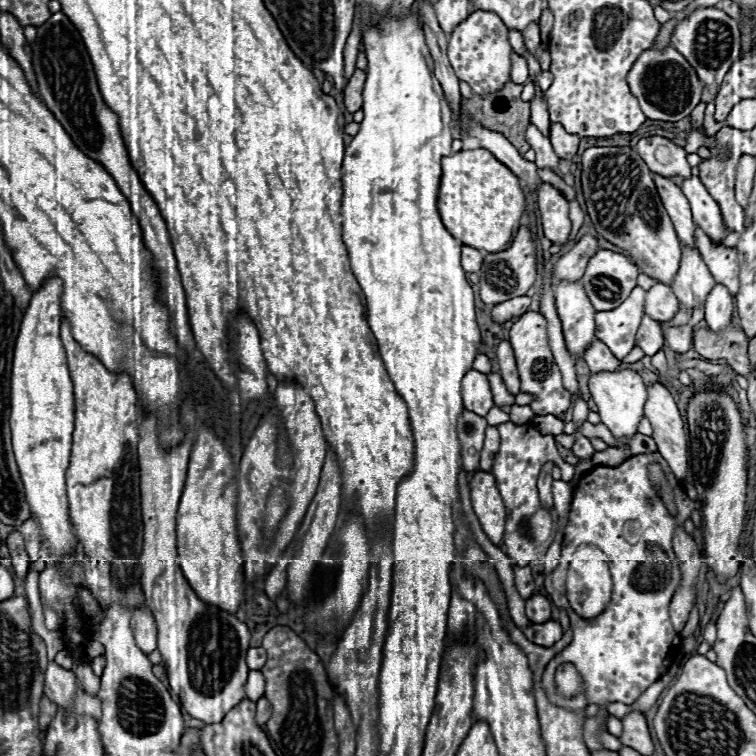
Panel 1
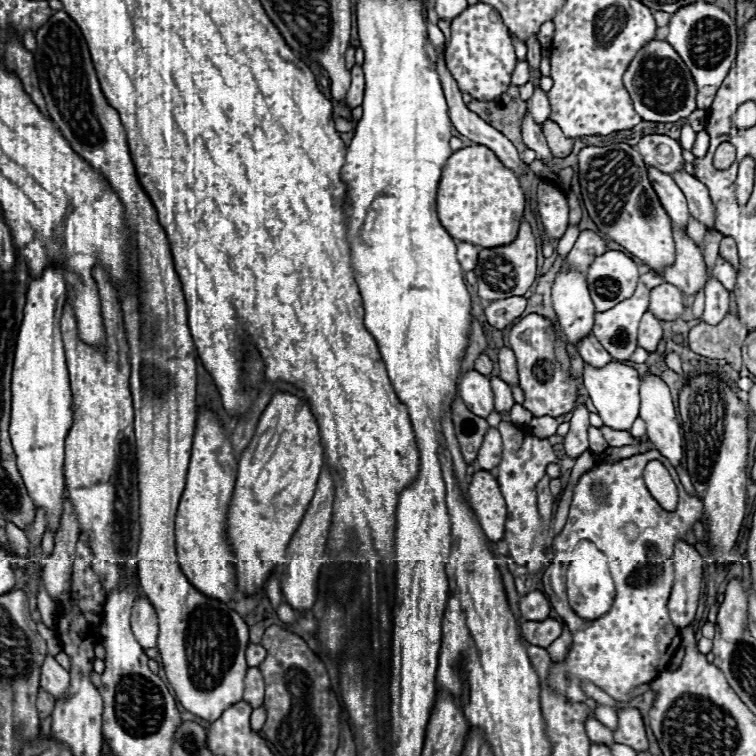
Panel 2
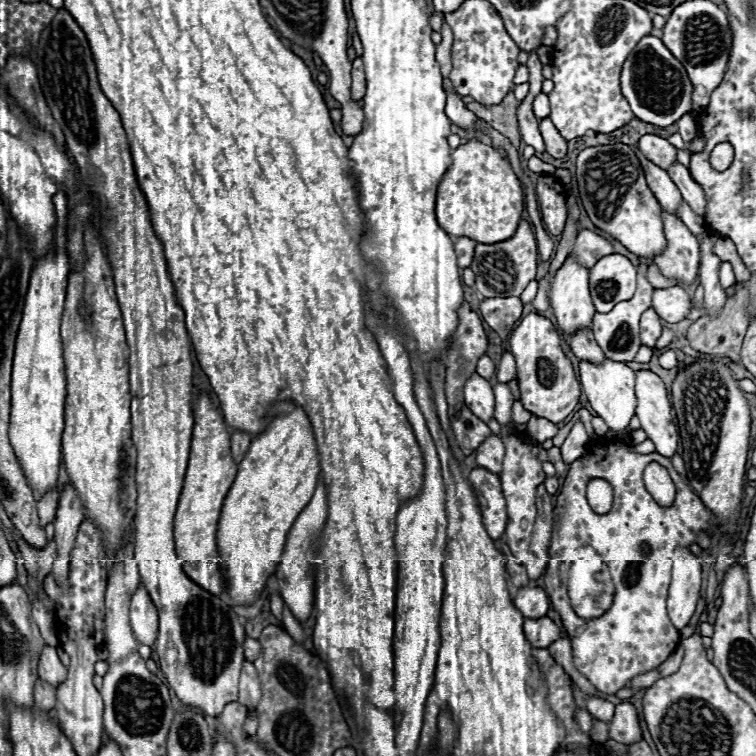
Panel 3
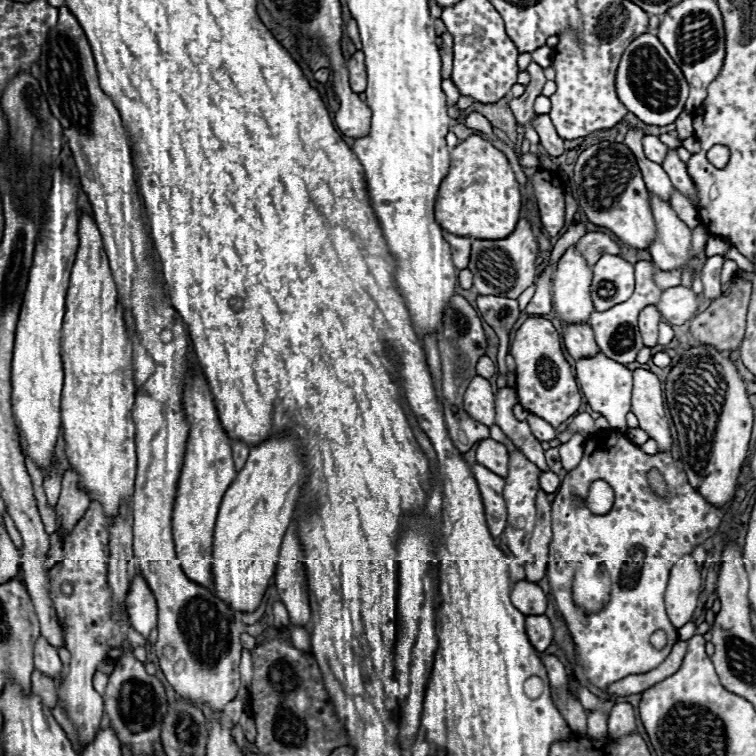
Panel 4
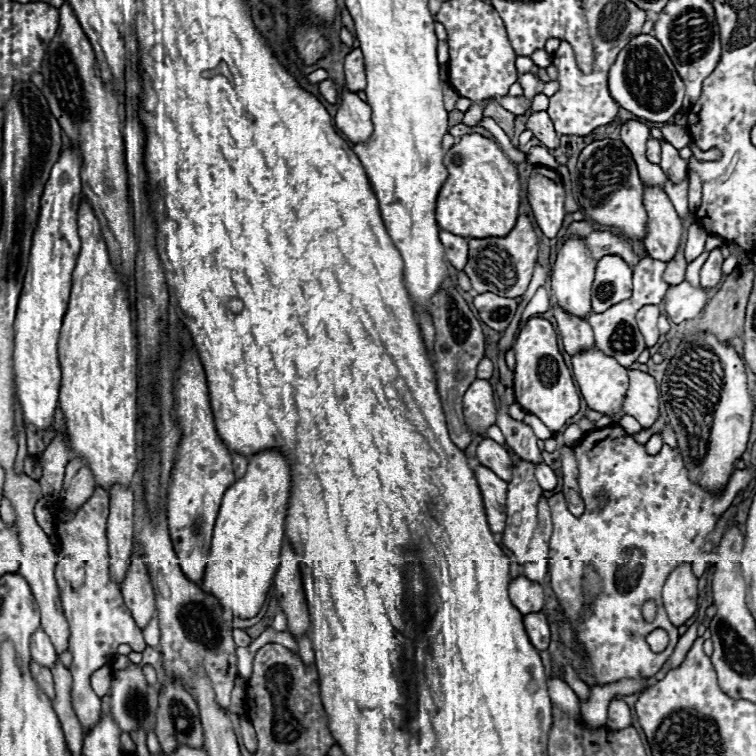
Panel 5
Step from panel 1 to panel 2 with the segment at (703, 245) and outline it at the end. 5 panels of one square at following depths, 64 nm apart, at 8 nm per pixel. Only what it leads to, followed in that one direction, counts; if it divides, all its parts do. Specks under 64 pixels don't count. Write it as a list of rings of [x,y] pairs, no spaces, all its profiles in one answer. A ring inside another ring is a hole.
[[[690,218],[690,220],[688,220],[688,226],[686,226],[686,232],[688,232],[688,236],[690,236],[696,244],[702,246],[702,240],[704,240],[707,228],[703,223],[698,222],[696,218]],[[718,258],[716,266],[714,266],[714,276],[724,284],[724,288],[734,290],[734,286],[736,286],[736,272],[734,272],[730,262],[726,262],[724,258]]]

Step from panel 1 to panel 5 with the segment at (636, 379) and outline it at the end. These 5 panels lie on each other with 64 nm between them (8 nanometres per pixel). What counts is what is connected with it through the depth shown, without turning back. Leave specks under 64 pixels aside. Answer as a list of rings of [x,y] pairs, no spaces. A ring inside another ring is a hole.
[[[596,346],[584,350],[584,352],[576,352],[576,356],[572,356],[572,372],[574,378],[578,382],[580,394],[586,400],[588,408],[596,408],[598,412],[604,414],[614,414],[620,410],[624,394],[628,390],[628,370],[622,368],[620,364],[616,364],[616,360],[612,360],[610,356],[604,356],[604,352],[600,352]]]

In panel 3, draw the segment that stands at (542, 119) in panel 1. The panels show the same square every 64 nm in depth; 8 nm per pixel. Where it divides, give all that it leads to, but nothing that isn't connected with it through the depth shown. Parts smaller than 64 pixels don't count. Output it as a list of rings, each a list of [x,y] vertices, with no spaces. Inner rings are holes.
[[[538,94],[536,100],[534,100],[534,114],[542,120],[546,118],[550,112],[550,104],[548,104],[548,96],[546,94]]]

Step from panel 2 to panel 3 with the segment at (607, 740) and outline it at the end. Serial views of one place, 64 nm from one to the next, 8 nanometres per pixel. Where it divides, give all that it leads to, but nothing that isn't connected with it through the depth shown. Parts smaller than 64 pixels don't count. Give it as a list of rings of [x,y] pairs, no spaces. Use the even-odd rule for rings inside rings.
[[[578,708],[576,710],[576,724],[578,724],[580,732],[590,734],[590,730],[592,730],[592,716],[584,708]]]

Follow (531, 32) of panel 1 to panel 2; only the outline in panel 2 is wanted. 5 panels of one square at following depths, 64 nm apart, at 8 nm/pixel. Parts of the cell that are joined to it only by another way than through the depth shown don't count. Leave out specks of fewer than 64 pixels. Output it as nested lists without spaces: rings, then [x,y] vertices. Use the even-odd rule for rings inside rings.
[[[532,36],[530,40],[528,40],[528,64],[530,64],[530,68],[532,70],[538,70],[540,68],[540,44],[538,44],[538,40],[536,40],[536,36]]]

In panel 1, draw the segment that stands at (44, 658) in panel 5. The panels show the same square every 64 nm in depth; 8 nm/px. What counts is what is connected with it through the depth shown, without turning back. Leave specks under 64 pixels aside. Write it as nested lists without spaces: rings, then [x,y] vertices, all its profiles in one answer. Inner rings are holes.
[[[48,662],[48,668],[44,672],[44,694],[58,704],[60,708],[66,708],[76,692],[76,676],[70,670],[64,670],[56,662]]]

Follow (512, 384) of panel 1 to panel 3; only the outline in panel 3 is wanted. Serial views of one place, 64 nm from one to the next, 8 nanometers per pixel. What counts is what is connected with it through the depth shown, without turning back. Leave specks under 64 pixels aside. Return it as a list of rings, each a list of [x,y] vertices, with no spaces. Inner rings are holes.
[[[506,352],[506,354],[502,356],[502,360],[500,360],[500,366],[498,366],[497,380],[498,382],[502,382],[502,384],[506,384],[506,382],[510,382],[510,380],[514,380],[514,378],[516,378],[514,356],[512,356],[510,352]]]

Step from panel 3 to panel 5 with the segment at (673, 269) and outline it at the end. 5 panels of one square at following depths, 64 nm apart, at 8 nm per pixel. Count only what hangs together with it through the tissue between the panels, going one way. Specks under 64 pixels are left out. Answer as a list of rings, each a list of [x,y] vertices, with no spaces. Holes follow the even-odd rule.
[[[644,184],[644,208],[648,212],[648,222],[642,242],[652,258],[670,262],[680,246],[682,220],[666,192],[658,186]]]

